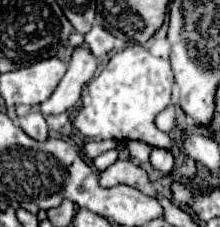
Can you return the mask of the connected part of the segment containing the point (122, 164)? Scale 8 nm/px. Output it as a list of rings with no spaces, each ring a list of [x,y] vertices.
[[[120,157],[116,163],[112,163],[106,171],[100,173],[100,185],[102,187],[112,187],[112,185],[118,185],[118,183],[136,187],[144,195],[156,195],[154,187],[150,185],[146,171],[136,161],[132,161],[128,157]]]

